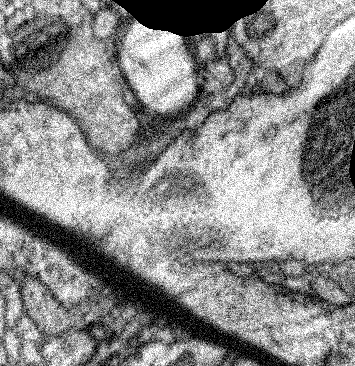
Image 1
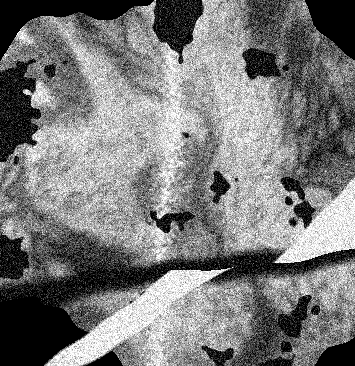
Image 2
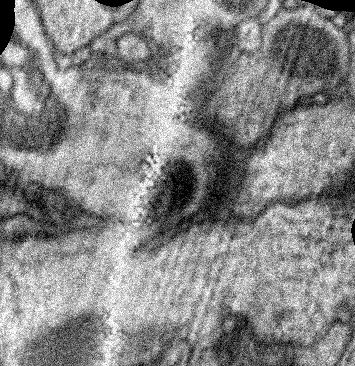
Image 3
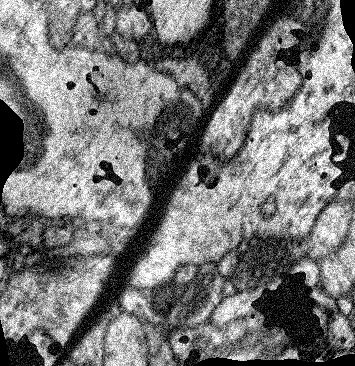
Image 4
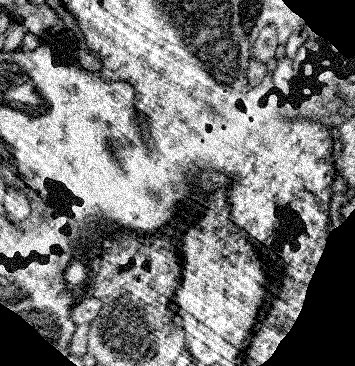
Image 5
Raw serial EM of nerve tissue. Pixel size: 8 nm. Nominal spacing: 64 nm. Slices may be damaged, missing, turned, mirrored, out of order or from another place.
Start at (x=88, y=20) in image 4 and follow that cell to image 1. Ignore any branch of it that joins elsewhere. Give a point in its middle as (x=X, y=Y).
(x=272, y=83)

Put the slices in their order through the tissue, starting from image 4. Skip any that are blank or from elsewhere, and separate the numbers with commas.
4, 1, 2, 3, 5

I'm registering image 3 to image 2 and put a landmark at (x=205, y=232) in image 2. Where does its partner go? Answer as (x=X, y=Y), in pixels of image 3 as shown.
(x=240, y=210)

